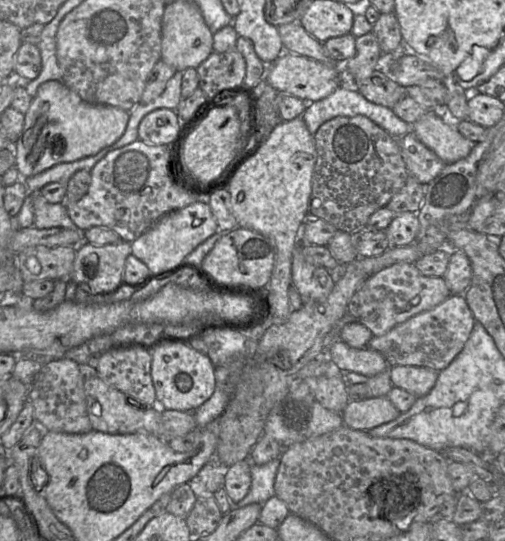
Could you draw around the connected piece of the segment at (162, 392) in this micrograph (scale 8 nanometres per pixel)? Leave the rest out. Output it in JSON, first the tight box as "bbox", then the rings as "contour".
{"bbox":[151,338,215,411],"contour":[[[164,338],[151,349],[151,376],[161,409],[195,411],[214,393],[215,366],[207,354],[192,348],[184,340]]]}

